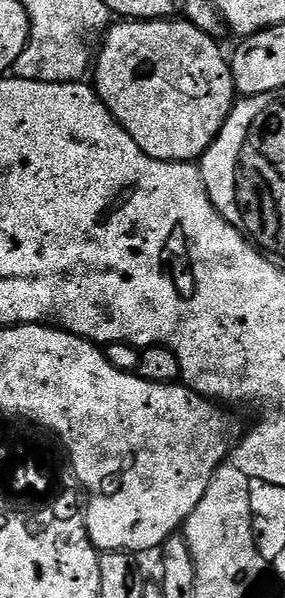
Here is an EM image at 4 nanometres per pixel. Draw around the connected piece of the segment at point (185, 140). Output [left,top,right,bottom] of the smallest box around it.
[91,17,235,163]

